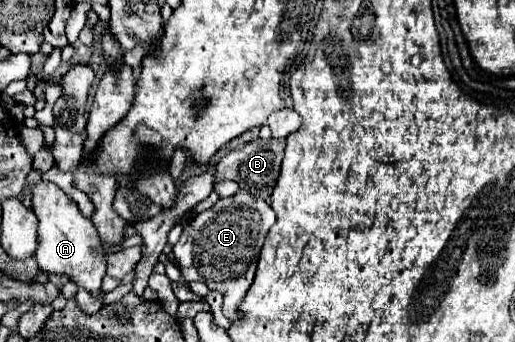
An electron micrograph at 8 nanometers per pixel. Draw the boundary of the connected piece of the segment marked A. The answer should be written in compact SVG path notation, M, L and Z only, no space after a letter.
M40 181L32 187L34 193L34 213L38 217L38 251L36 261L44 273L66 273L80 287L88 289L92 295L100 295L102 277L106 275L106 257L98 253L98 233L88 217L84 217L78 205L54 183Z

